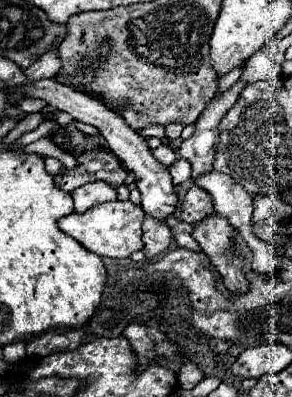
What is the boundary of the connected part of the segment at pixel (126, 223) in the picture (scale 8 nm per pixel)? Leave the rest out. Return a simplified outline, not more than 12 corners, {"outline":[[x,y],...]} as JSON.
{"outline":[[111,200],[59,228],[97,256],[143,248],[141,206]]}

